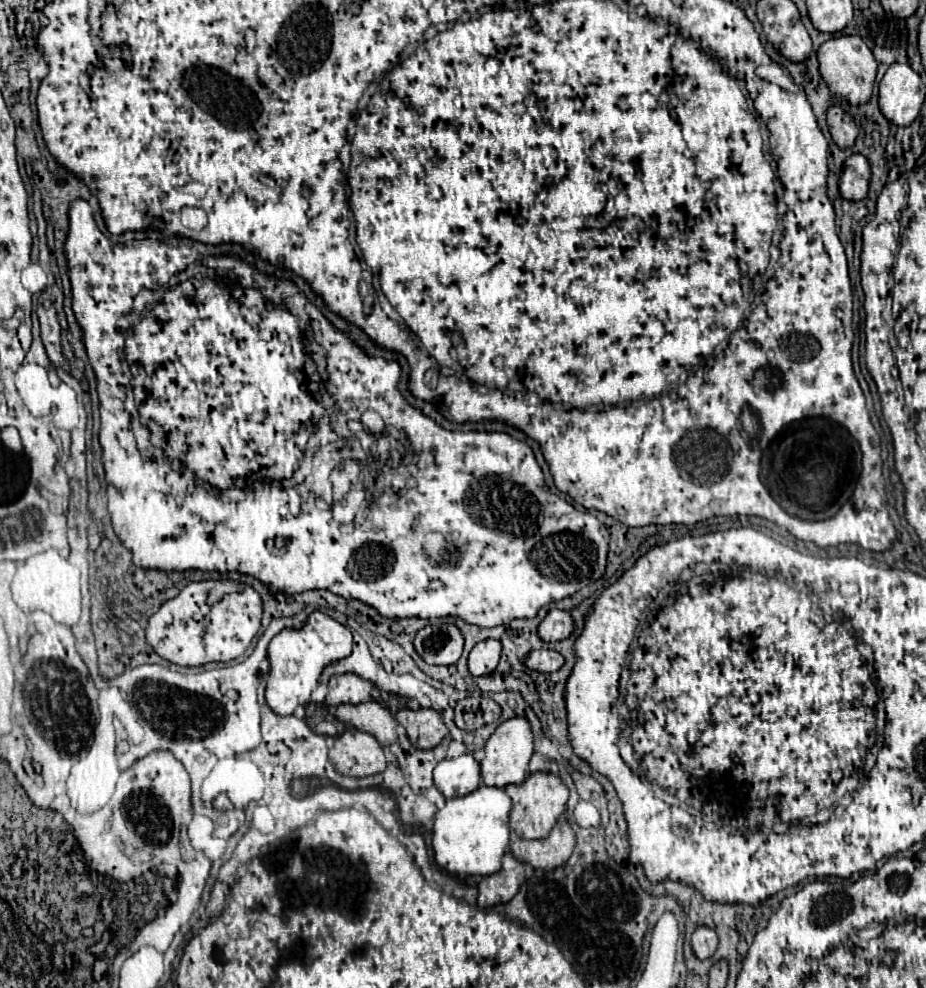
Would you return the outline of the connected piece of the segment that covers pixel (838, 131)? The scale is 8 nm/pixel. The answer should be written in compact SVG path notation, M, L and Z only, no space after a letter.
M832 105L826 113L828 117L828 127L830 127L830 135L834 139L834 143L842 149L846 147L852 147L854 145L854 139L858 135L858 129L854 125L854 119L852 115L848 115L842 107L836 107Z

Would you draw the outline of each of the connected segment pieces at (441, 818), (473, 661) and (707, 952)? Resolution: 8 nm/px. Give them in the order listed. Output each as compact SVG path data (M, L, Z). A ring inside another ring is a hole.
M480 785L470 795L446 799L446 805L438 811L438 817L434 817L434 829L432 829L432 849L436 863L454 875L492 875L494 871L498 871L502 855L508 849L510 807L512 799L506 795L506 791L502 787L488 787L488 785Z
M486 639L474 645L474 649L468 655L468 669L474 677L490 675L500 661L502 655L502 643L496 639Z
M696 927L692 933L692 949L698 959L708 959L718 947L718 935L710 927Z

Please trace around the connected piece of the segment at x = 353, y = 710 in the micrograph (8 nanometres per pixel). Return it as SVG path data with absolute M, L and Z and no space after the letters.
M376 701L358 705L338 705L336 717L344 723L352 723L360 731L372 733L380 741L380 745L392 745L398 737L398 721L386 707Z

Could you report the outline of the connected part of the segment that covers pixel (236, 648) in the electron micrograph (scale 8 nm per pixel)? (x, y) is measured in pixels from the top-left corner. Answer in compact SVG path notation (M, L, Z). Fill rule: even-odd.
M210 579L200 583L188 583L180 591L180 595L166 601L158 609L158 613L148 619L146 639L160 657L176 665L204 665L210 661L232 661L246 651L246 647L260 629L260 619L262 619L262 597L250 585L244 585L240 591L240 585L236 585L234 581Z

